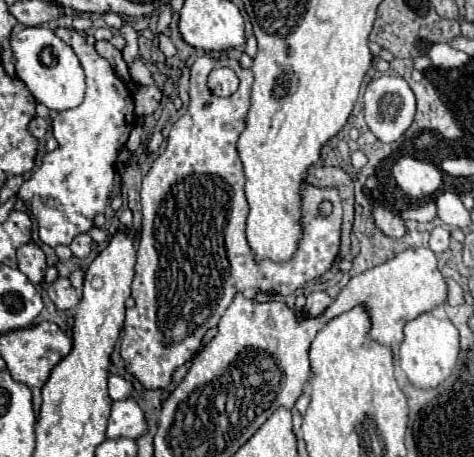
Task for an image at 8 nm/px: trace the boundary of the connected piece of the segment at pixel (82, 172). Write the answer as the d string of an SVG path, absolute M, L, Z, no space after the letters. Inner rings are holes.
M55 28L55 34L73 46L87 76L87 94L83 104L55 116L53 136L57 138L59 148L45 154L41 166L17 194L35 216L39 238L51 248L59 244L69 246L77 234L93 228L95 214L103 214L115 184L115 158L125 146L129 132L135 128L133 96L125 82L115 74L113 66L101 58L79 32Z

